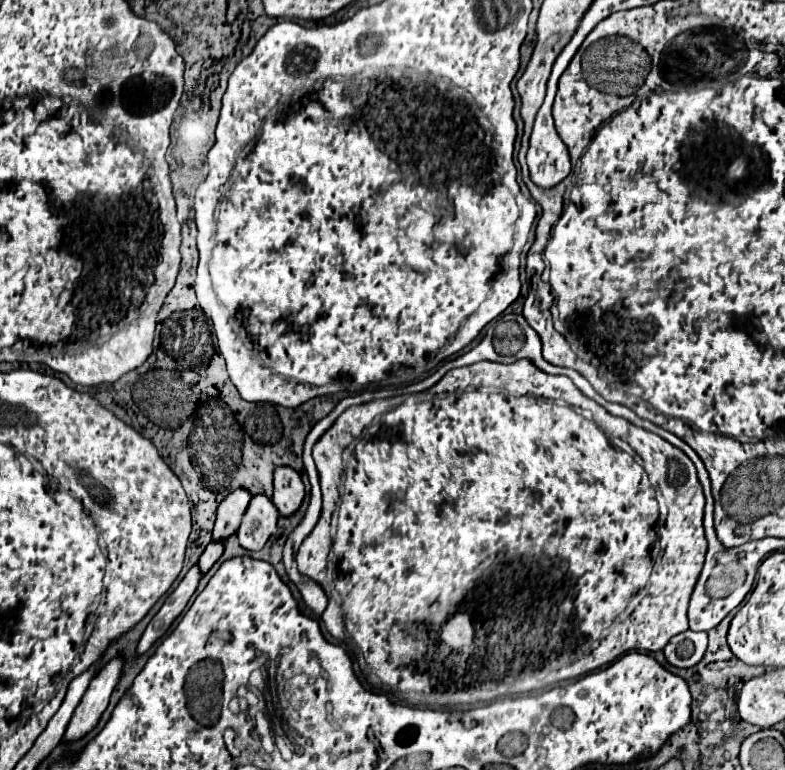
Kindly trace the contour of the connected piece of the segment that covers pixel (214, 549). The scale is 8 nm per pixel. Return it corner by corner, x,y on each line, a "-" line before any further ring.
211,542
211,544
205,548
205,552
201,554
199,562
197,562
201,574
207,574
207,572
211,570
211,566
221,558
221,554
223,554
223,546
217,544
217,542

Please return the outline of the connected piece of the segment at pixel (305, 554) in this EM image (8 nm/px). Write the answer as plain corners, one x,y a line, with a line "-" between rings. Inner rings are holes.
307,538
297,554
297,570
311,580
321,580
321,586
329,590
329,582
325,576
327,554
331,550
331,538

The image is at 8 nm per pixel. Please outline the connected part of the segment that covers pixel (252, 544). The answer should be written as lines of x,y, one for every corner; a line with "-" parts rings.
259,494
253,496
241,522
241,530
237,532
239,544
251,552
261,550
267,540
277,532
277,518
277,508
269,498

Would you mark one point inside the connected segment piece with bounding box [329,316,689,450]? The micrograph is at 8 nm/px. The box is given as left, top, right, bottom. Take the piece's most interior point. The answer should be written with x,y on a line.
506,342

